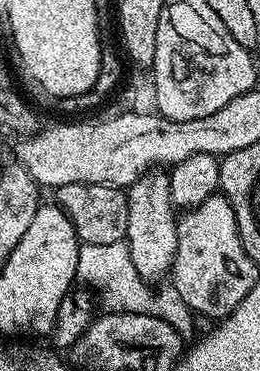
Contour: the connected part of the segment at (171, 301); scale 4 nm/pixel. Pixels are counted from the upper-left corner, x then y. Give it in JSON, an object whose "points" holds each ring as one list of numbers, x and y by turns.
{"points":[[125,242,120,244,81,244,78,248,77,273,77,278,80,281,83,280,98,289,103,303,102,307,107,312,150,314,153,317,164,319,183,339,190,339,195,336,195,316,190,308,183,303,182,299,177,297,177,294,158,294,151,290,153,289,151,284,143,280,139,272,136,271,135,264,132,263,131,253,128,251]]}

